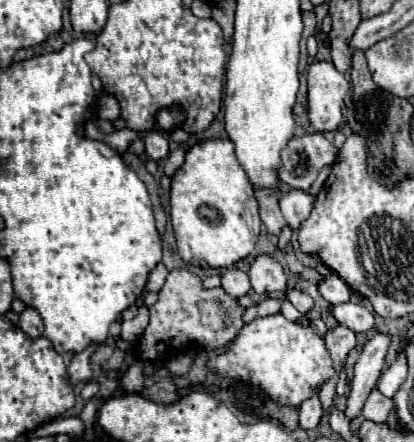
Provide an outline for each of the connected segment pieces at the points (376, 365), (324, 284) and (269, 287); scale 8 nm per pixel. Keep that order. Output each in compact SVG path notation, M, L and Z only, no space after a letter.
M381 333L375 335L363 347L359 361L355 363L355 371L353 371L353 379L351 379L351 391L349 391L347 405L345 405L345 419L349 423L361 415L363 405L365 405L371 389L377 385L377 379L381 375L385 355L389 349L389 341L391 339L387 335L381 335Z
M335 273L323 277L323 281L317 285L317 289L319 289L321 297L329 303L345 303L351 297L349 285Z
M265 253L257 255L255 261L251 263L249 277L251 277L251 285L253 285L255 293L259 293L259 295L283 291L285 283L287 283L287 275L285 275L285 269L281 267L281 263L275 257L265 255Z

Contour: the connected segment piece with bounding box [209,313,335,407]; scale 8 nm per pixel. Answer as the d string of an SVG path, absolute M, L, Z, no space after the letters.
M281 313L247 323L235 337L231 349L225 355L213 357L209 367L221 375L259 385L279 405L295 407L335 375L323 339L313 335L309 327L289 323Z

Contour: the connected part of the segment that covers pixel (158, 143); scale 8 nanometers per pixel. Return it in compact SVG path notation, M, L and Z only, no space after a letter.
M147 131L143 141L145 141L145 153L151 159L157 161L157 159L163 159L163 157L169 155L169 143L159 131Z

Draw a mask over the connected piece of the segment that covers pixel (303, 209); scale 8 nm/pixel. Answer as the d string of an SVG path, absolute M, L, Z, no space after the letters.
M291 189L289 193L285 193L281 199L281 211L287 219L287 225L297 231L299 223L303 223L309 217L313 203L315 203L315 199L311 195L307 195L305 191Z

